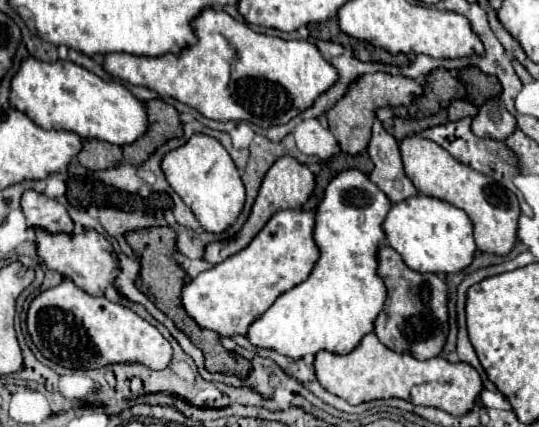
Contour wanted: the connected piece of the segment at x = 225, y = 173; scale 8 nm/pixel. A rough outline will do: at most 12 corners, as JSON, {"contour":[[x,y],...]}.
{"contour":[[194,134],[162,170],[206,232],[240,216],[244,184],[216,138]]}

